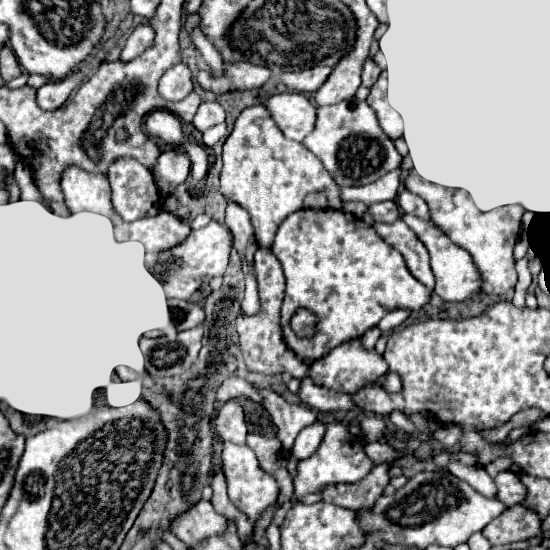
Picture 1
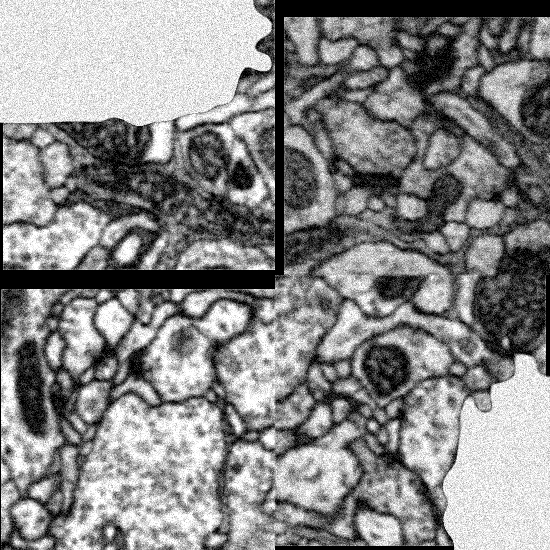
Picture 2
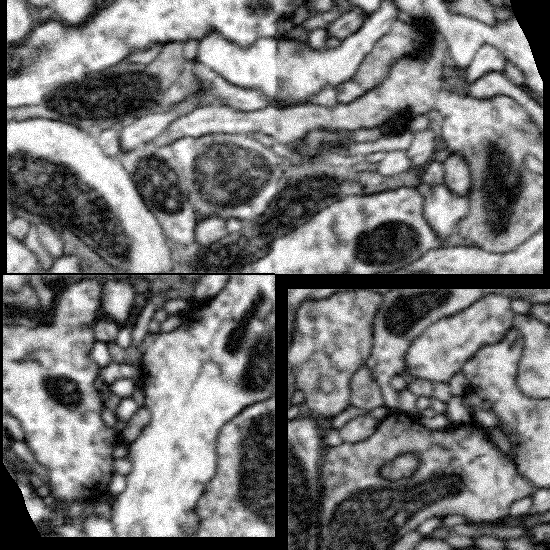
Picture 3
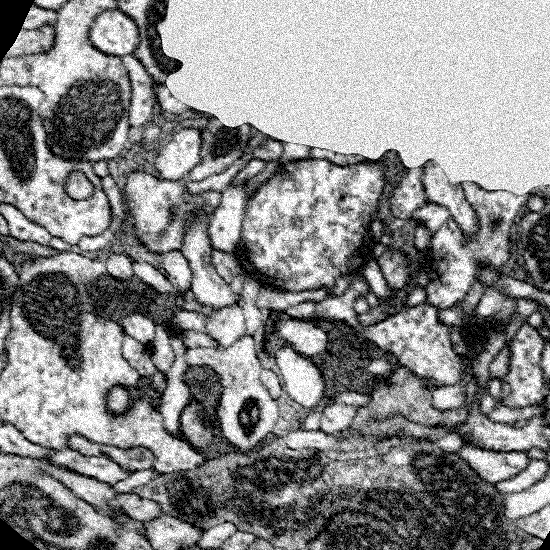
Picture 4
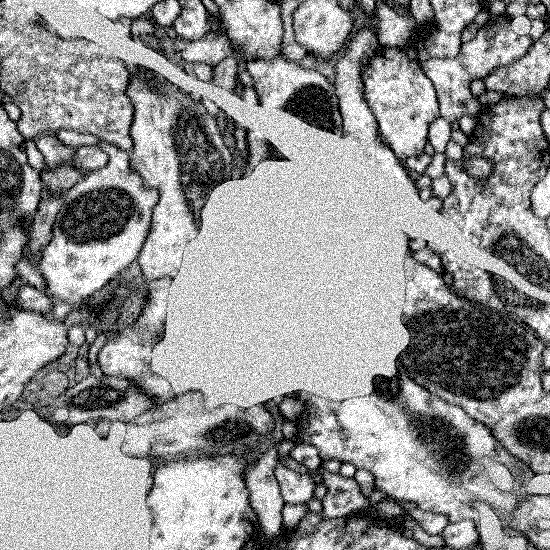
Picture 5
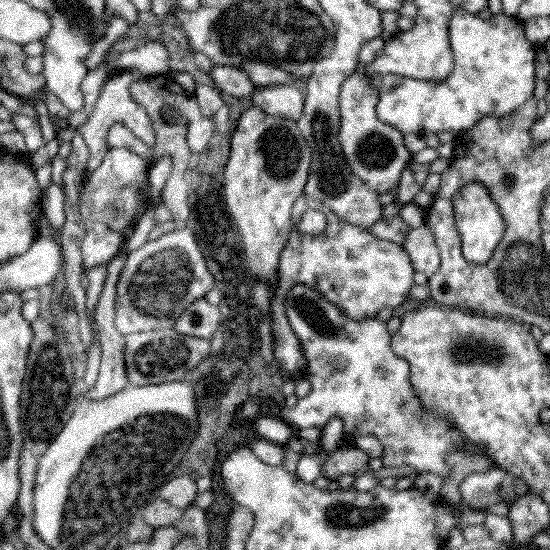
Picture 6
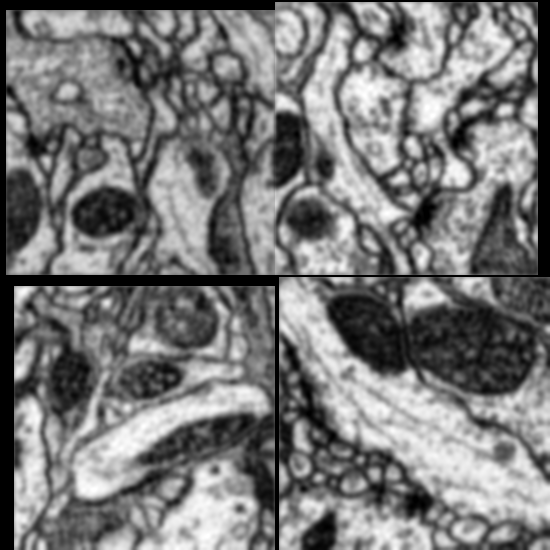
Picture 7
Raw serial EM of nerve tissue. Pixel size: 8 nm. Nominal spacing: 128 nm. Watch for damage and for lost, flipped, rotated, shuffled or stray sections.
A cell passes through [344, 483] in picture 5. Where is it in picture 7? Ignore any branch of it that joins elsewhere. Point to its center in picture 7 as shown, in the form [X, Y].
[354, 484]

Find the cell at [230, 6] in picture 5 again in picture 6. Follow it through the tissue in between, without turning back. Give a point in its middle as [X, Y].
[284, 101]

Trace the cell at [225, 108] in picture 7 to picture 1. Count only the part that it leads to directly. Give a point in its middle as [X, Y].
[173, 167]

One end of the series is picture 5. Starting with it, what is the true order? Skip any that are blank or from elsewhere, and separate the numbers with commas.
5, 7, 3, 6, 2, 1, 4

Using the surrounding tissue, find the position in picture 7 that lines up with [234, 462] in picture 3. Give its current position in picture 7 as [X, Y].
[455, 381]

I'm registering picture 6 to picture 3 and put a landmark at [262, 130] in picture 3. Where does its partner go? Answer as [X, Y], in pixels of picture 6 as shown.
[133, 248]

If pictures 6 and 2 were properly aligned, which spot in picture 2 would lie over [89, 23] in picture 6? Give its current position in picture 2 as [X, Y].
[547, 122]

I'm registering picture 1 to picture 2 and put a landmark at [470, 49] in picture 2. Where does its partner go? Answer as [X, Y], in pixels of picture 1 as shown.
[21, 105]

